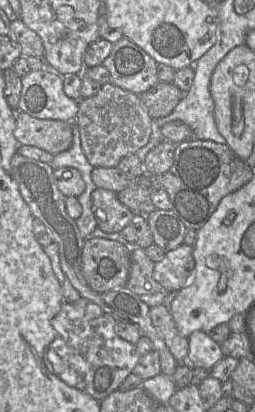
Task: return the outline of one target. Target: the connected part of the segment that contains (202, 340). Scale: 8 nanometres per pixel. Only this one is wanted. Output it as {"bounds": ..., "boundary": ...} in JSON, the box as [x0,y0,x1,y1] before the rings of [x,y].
{"bounds":[188,330,223,371],"boundary":[[[197,330],[188,337],[188,362],[191,366],[200,366],[210,371],[223,357],[220,344],[206,332]]]}

